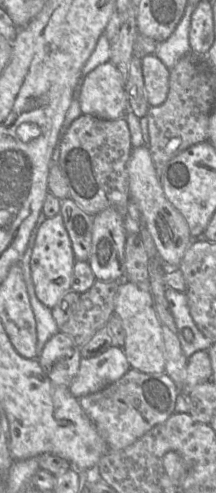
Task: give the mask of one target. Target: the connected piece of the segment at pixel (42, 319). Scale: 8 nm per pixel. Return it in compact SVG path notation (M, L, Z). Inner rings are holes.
M41 212L30 235L26 252L24 253L21 261L19 262L36 321L38 357L39 355L41 355L43 347L49 341L49 339L55 334L57 334L59 331L59 328L52 315L52 310L43 305L36 295L30 266L30 260L36 236L41 224L45 221L46 218L47 217Z

